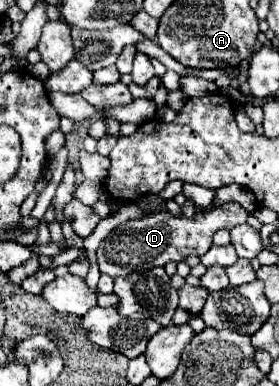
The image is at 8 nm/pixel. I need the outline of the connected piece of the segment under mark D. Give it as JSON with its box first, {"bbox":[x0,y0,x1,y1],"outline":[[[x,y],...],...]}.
{"bbox":[97,203,249,279],"outline":[[[225,203],[211,211],[199,211],[193,219],[185,215],[175,217],[169,211],[155,211],[141,219],[131,219],[117,225],[109,237],[105,237],[97,249],[99,269],[101,273],[117,279],[121,275],[129,275],[133,271],[143,271],[151,267],[163,267],[169,261],[185,261],[191,255],[205,255],[209,251],[215,231],[233,229],[239,223],[247,223],[249,213],[239,203]]]}

